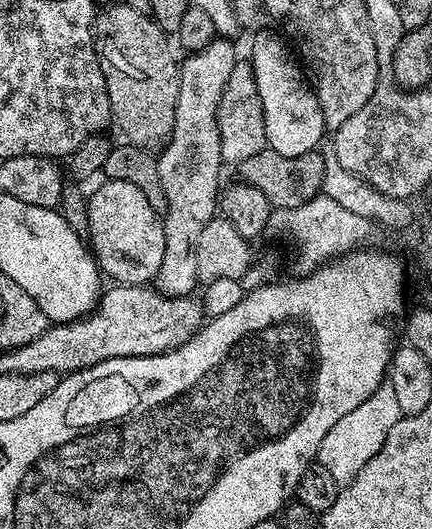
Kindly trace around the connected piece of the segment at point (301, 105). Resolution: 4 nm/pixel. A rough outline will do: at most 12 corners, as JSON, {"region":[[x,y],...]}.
{"region":[[276,30],[251,43],[268,148],[316,150],[327,128],[312,82]]}

